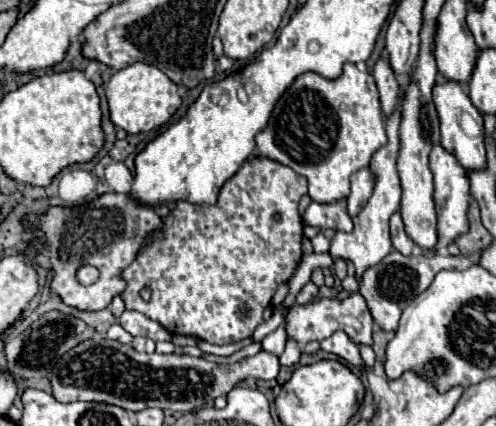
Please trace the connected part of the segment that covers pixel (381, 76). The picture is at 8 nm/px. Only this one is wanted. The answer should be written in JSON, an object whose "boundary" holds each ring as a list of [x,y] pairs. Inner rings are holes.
{"boundary":[[[380,56],[374,72],[372,72],[376,84],[378,84],[378,92],[380,92],[380,102],[382,102],[382,112],[388,116],[394,106],[398,104],[398,96],[400,96],[400,86],[396,80],[396,74],[388,62],[386,56]]]}

